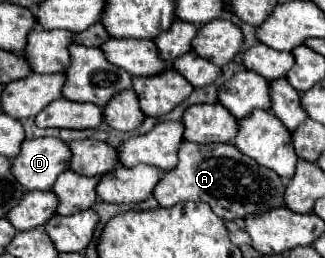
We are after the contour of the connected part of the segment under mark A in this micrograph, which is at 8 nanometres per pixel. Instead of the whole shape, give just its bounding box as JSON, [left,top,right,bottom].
[153,141,285,221]

